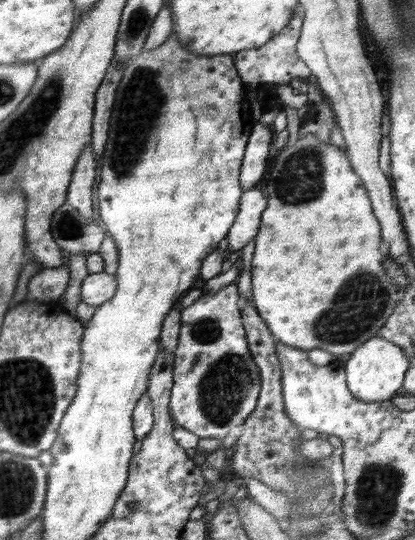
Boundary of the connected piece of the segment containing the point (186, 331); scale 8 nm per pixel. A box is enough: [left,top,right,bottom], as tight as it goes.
[171,282,262,439]

